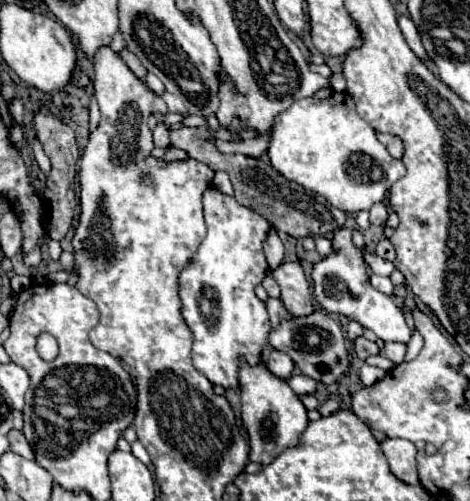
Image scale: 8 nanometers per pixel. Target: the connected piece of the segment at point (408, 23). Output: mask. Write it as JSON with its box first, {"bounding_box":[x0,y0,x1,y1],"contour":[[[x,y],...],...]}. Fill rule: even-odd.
{"bounding_box":[399,16,435,68],"contour":[[[399,16],[399,28],[401,28],[401,32],[403,32],[403,36],[405,36],[405,40],[407,40],[407,44],[411,46],[411,50],[419,56],[419,58],[423,58],[431,68],[435,68],[435,64],[433,64],[433,60],[429,58],[429,54],[427,54],[427,50],[423,48],[423,42],[421,42],[421,36],[419,36],[419,32],[417,32],[417,28],[415,28],[415,24],[413,24],[413,20],[409,20],[407,16]]]}

